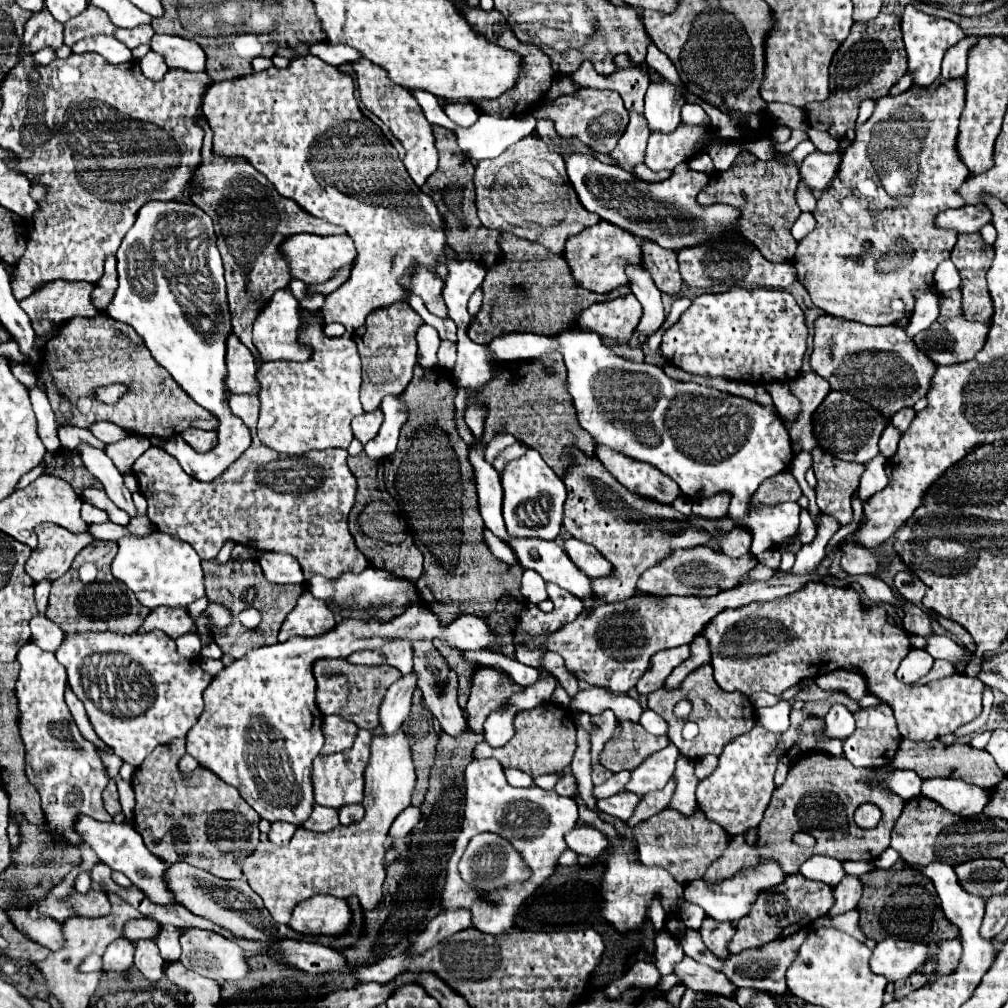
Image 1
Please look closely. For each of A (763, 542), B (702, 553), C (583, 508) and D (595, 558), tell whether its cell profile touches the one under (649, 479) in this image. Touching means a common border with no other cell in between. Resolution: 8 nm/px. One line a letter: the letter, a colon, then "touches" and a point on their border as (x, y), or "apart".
A: touches (641, 461)
B: apart
C: touches (628, 488)
D: apart

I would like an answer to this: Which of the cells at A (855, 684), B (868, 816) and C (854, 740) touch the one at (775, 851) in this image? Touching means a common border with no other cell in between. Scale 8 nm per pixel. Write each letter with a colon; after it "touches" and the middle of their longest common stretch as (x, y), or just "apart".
A: apart
B: touches (871, 827)
C: touches (856, 766)

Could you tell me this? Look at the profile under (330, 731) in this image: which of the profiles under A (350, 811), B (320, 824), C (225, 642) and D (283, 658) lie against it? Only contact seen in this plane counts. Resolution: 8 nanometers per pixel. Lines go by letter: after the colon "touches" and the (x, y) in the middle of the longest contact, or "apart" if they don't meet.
A: apart
B: apart
C: apart
D: touches (323, 734)

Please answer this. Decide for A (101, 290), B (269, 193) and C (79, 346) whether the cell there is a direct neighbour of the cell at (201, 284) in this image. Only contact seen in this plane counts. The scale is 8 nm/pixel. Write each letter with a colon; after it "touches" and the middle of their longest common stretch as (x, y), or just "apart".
A: touches (117, 283)
B: touches (220, 257)
C: touches (164, 368)

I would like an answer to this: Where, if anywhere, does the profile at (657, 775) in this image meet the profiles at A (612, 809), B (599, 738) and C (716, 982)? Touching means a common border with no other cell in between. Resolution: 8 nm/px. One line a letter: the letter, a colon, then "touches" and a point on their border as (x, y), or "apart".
A: touches (632, 792)
B: apart
C: apart

